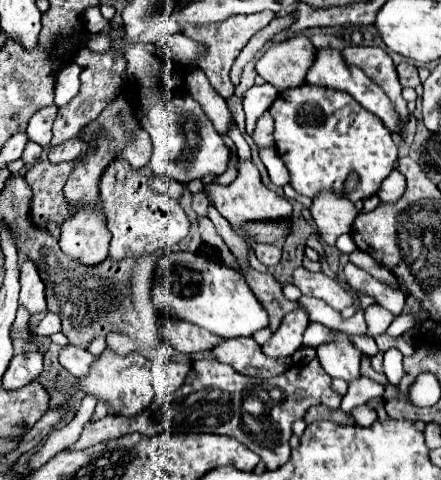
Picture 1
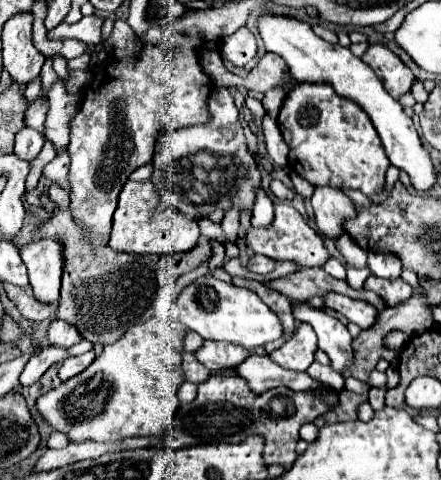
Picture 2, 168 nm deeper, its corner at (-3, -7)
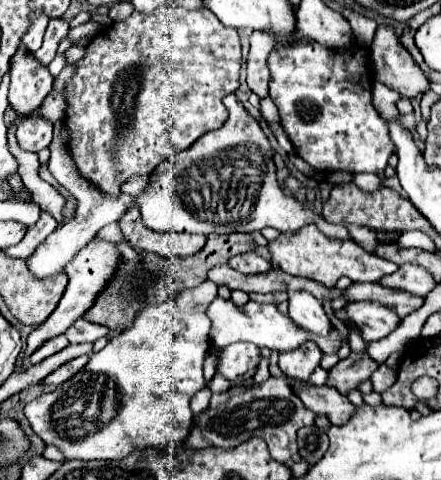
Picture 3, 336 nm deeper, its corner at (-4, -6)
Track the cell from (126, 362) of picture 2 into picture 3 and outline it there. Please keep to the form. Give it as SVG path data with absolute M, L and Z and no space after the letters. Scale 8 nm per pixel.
M202 282L200 286L196 288L190 288L190 290L184 290L178 298L170 298L162 304L156 304L156 306L144 306L144 310L140 310L140 314L136 314L134 318L134 324L122 332L120 336L114 336L106 348L102 348L100 352L94 352L88 360L88 364L76 374L72 376L70 380L66 380L64 384L60 384L54 392L48 392L48 394L42 394L40 398L28 402L24 406L24 414L32 426L32 430L46 442L46 444L52 444L56 448L60 448L60 452L66 456L66 460L120 460L120 458L126 458L132 450L138 450L138 448L158 448L158 450L164 450L168 454L174 454L176 448L180 448L184 444L184 440L188 438L190 434L190 428L194 424L194 416L190 412L190 398L204 388L204 378L202 378L202 366L204 366L204 358L210 350L210 318L206 314L206 308L208 308L208 302L212 302L212 298L216 298L216 286L214 282Z

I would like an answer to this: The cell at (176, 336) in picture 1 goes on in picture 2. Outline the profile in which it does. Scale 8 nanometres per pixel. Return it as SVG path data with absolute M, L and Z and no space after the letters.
M203 341L203 345L193 353L199 363L203 363L211 371L235 369L241 361L245 361L251 353L239 345L223 343L223 341Z

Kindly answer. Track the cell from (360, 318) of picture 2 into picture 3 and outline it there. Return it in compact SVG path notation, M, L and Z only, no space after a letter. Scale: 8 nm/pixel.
M348 302L346 304L348 318L358 324L362 330L362 338L366 342L382 340L392 330L398 328L400 316L394 310L388 310L386 306L380 306L378 302Z

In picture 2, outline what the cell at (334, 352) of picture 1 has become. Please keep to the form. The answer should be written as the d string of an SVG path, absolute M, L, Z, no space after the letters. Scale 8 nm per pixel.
M297 303L293 307L293 315L297 321L301 323L309 323L319 339L319 349L323 349L329 359L331 359L331 367L337 373L347 371L347 367L351 367L353 361L353 337L349 335L347 327L335 319L329 317L327 313L323 313L321 309L315 309L307 303Z

